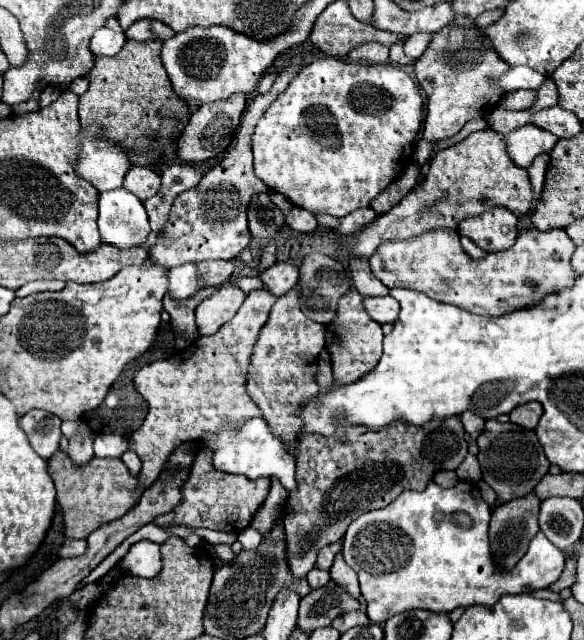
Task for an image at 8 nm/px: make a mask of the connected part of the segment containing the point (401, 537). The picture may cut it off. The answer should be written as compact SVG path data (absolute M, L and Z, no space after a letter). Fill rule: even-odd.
M431 481L425 491L405 491L387 507L363 513L359 519L355 519L343 537L343 557L347 565L359 575L361 595L367 601L369 619L373 623L385 623L389 617L411 609L451 613L457 607L467 609L473 605L491 605L507 593L547 589L561 577L565 555L543 533L535 535L535 539L529 543L529 551L511 573L505 571L505 575L497 575L497 565L493 563L489 551L490 519L491 507L481 497L477 485L465 481L459 481L449 489L443 489Z

